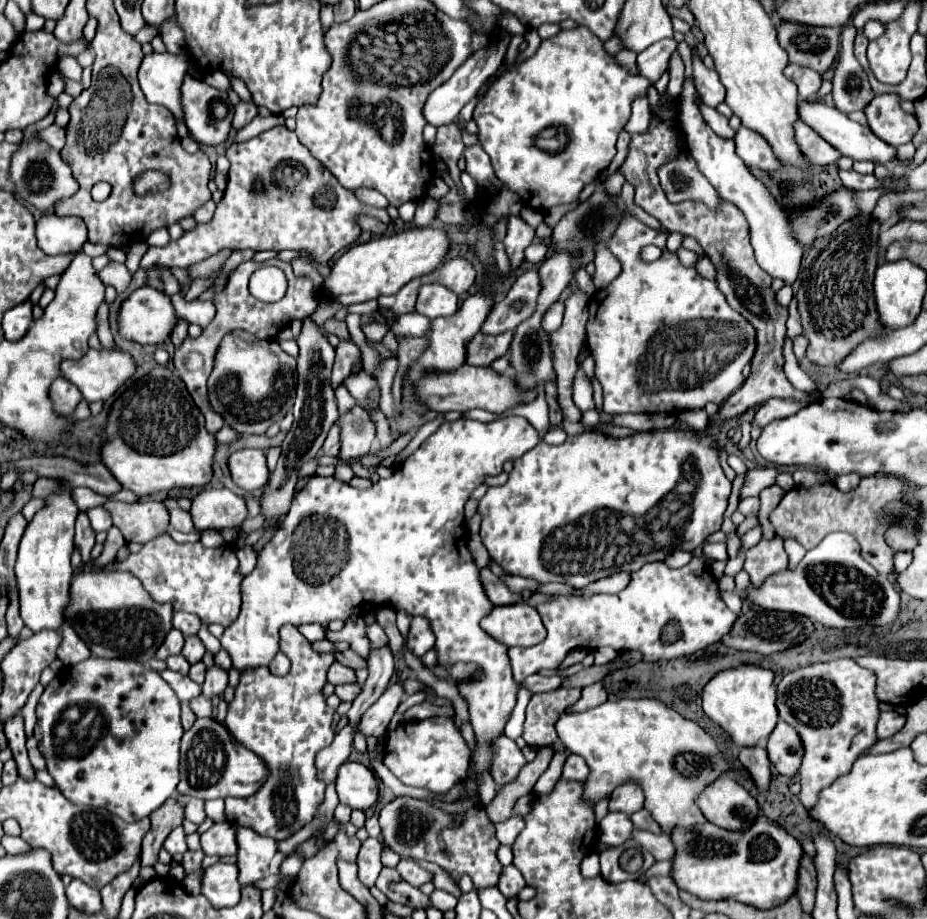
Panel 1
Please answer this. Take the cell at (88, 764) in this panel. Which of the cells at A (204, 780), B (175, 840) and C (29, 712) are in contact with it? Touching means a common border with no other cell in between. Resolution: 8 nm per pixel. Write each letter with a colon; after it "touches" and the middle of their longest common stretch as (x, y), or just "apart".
A: touches (179, 761)
B: apart
C: touches (40, 696)

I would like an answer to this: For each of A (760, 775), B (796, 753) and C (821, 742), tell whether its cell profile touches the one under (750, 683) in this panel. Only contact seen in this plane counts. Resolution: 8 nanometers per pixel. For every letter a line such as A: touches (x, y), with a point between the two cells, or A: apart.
A: touches (751, 744)
B: touches (771, 731)
C: touches (776, 700)

